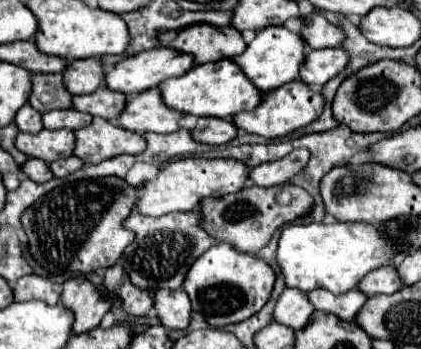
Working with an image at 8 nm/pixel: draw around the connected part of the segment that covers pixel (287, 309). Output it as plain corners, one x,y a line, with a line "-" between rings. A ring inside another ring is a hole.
285,289
283,295
277,299
273,319
287,327
303,329
303,325
307,325
313,311
315,307
311,305
307,293
299,289

